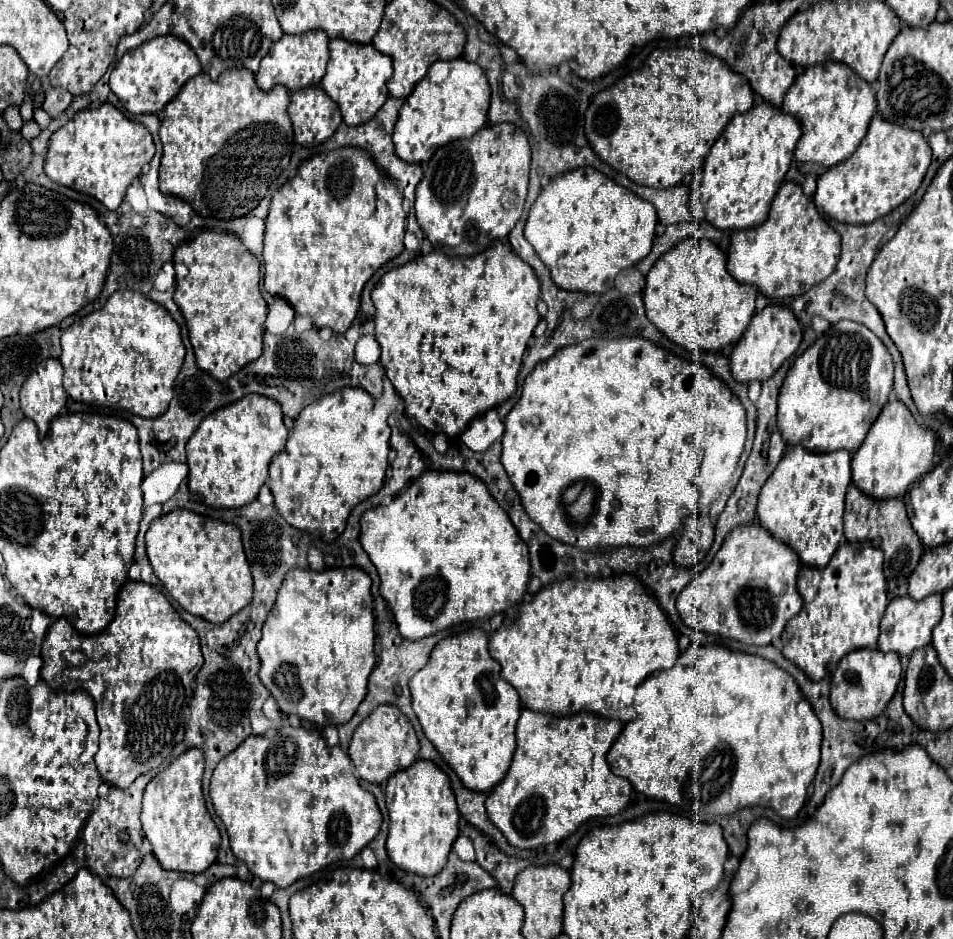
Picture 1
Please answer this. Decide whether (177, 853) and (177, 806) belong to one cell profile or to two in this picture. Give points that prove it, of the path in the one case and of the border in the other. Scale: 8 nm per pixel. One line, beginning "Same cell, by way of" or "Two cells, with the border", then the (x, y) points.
Same cell, by way of (166, 822)

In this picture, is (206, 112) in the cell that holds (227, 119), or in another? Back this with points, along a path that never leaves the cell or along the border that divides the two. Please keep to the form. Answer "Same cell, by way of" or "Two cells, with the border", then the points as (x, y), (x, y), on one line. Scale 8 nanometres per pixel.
Same cell, by way of (207, 117)

